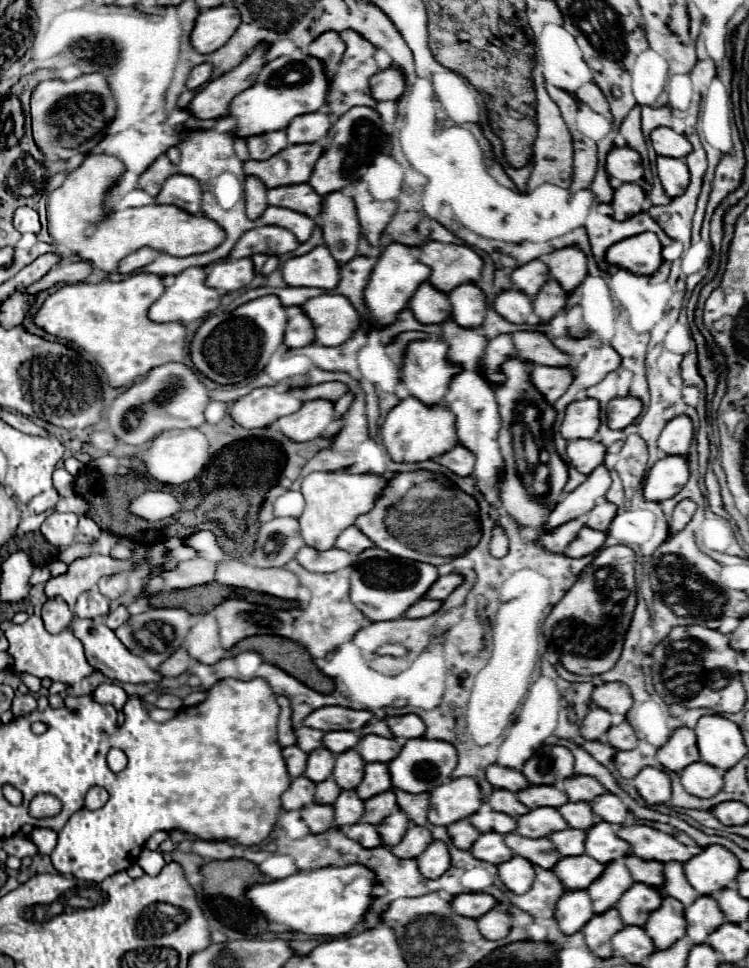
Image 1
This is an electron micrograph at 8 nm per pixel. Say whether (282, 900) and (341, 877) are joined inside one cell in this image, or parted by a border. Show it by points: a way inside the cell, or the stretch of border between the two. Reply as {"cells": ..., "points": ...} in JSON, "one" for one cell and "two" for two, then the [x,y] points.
{"cells":"one","points":[[326,879]]}

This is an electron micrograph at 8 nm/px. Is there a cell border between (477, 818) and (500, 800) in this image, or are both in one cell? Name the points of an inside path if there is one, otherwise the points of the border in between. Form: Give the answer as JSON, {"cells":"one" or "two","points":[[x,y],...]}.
{"cells":"two","points":[[487,802],[496,812],[504,812],[504,814],[507,814],[508,816],[512,816],[512,818],[517,819]]}

